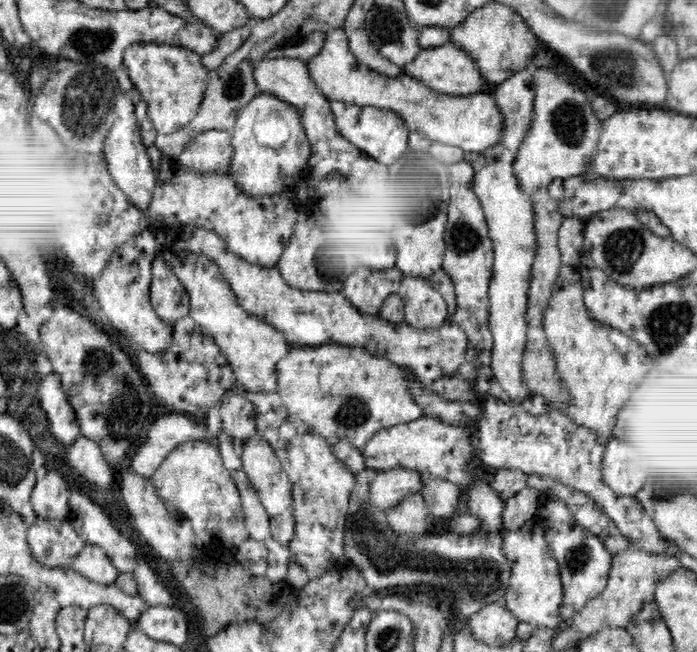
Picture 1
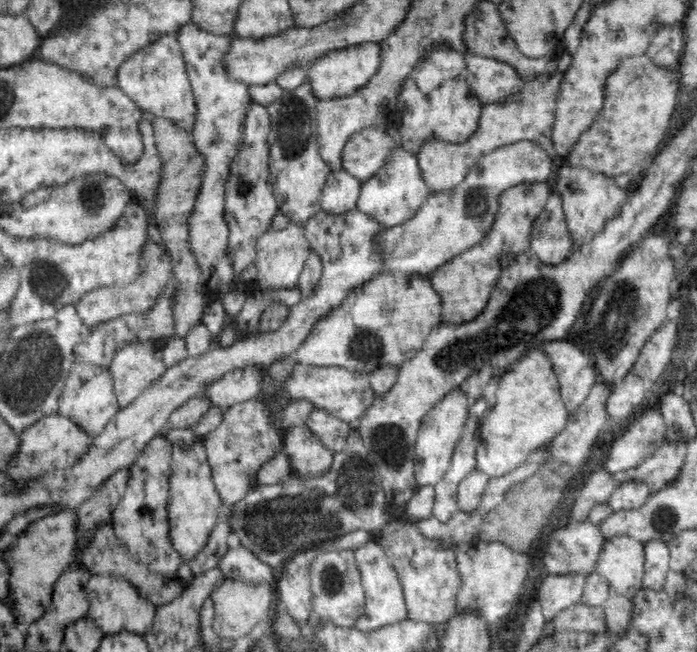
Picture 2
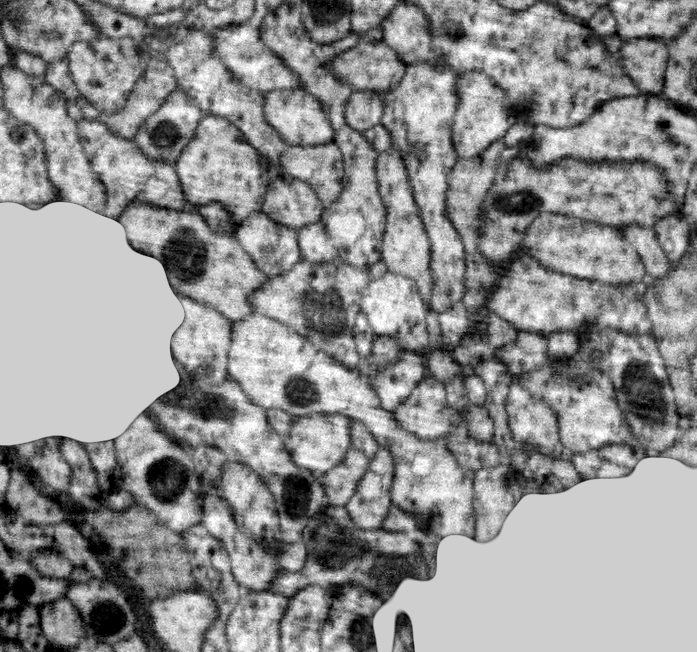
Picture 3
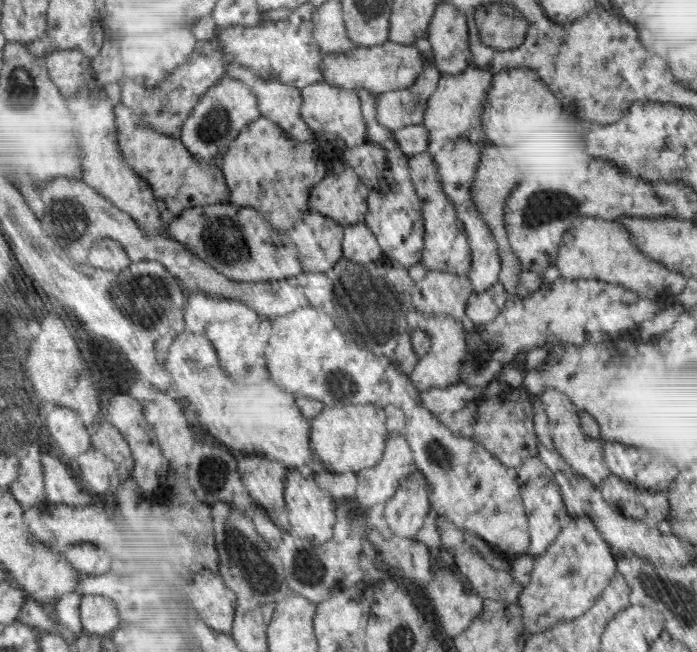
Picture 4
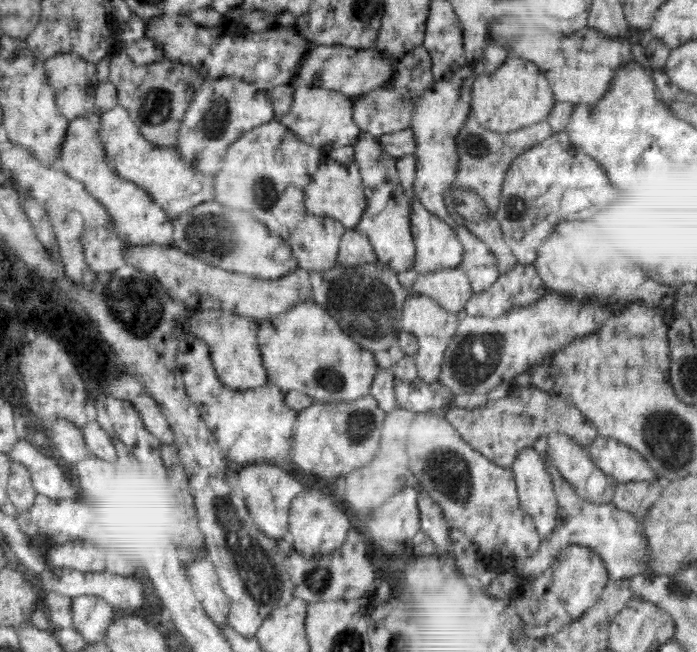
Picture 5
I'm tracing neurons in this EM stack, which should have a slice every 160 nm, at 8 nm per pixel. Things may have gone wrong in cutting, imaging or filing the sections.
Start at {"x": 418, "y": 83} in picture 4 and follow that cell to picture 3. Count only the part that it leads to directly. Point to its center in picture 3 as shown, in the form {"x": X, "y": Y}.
{"x": 365, "y": 110}

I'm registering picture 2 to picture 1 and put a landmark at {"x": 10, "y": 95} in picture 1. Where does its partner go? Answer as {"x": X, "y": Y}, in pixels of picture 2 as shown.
{"x": 690, "y": 17}

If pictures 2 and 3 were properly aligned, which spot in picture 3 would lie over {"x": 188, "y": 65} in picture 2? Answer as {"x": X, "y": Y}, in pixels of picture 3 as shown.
{"x": 468, "y": 101}

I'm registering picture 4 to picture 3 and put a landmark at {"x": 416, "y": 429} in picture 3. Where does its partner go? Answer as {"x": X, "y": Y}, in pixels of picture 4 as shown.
{"x": 462, "y": 426}

